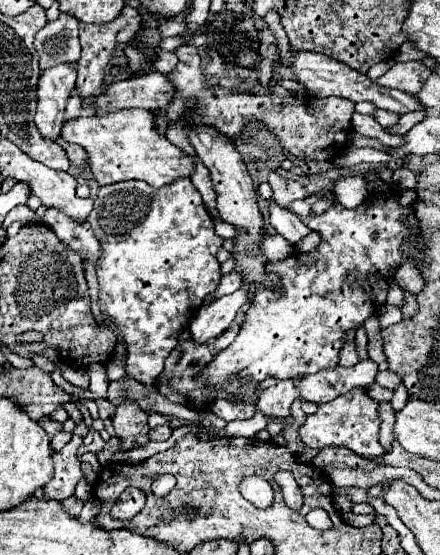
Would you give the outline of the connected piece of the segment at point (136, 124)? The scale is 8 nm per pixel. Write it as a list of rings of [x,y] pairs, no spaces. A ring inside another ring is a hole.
[[[129,108],[105,116],[81,116],[67,120],[61,128],[61,138],[87,150],[89,168],[99,186],[123,180],[145,180],[149,186],[161,188],[181,176],[191,176],[195,170],[195,160],[177,146],[173,146],[163,134],[159,134],[153,124],[153,114],[141,108]]]

